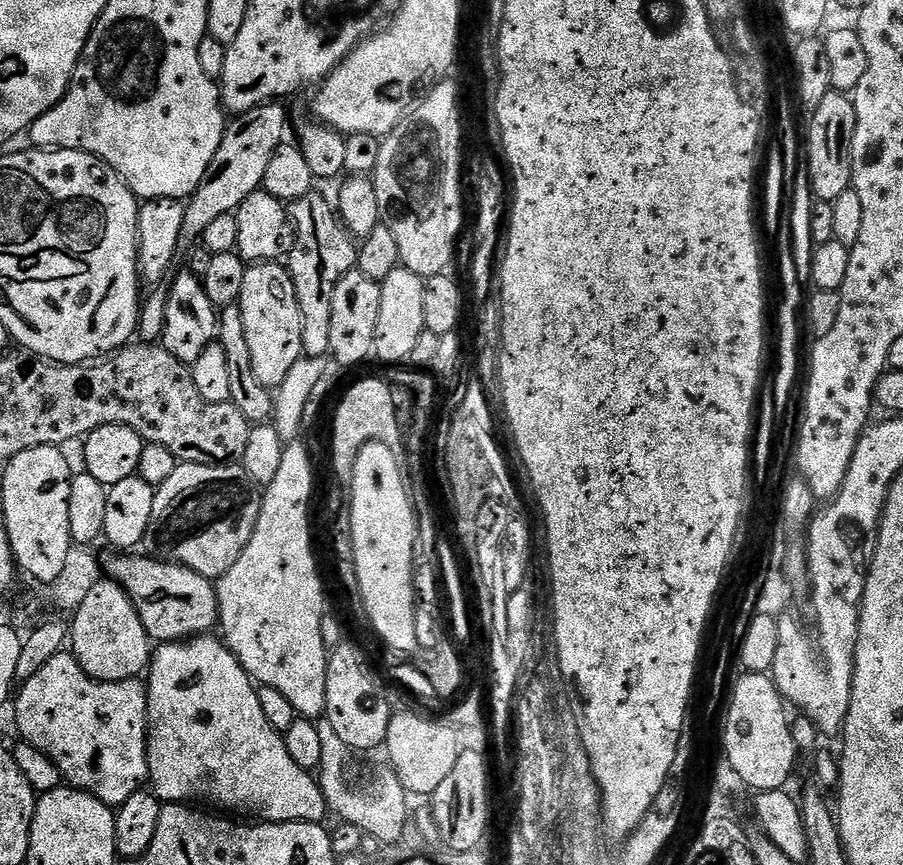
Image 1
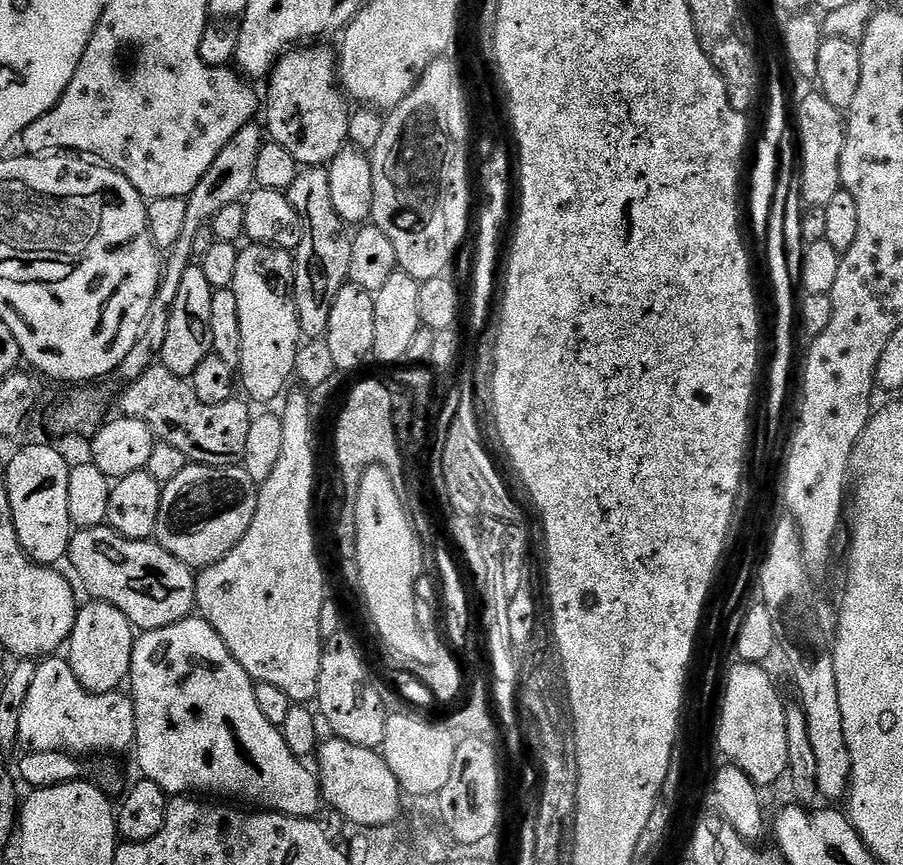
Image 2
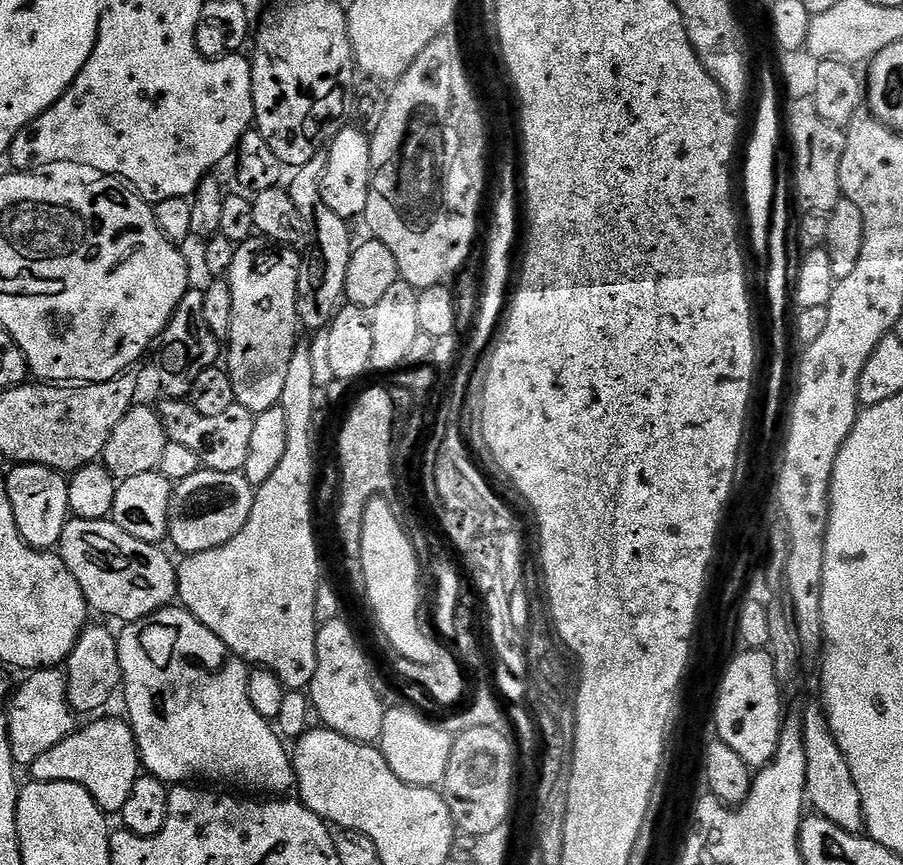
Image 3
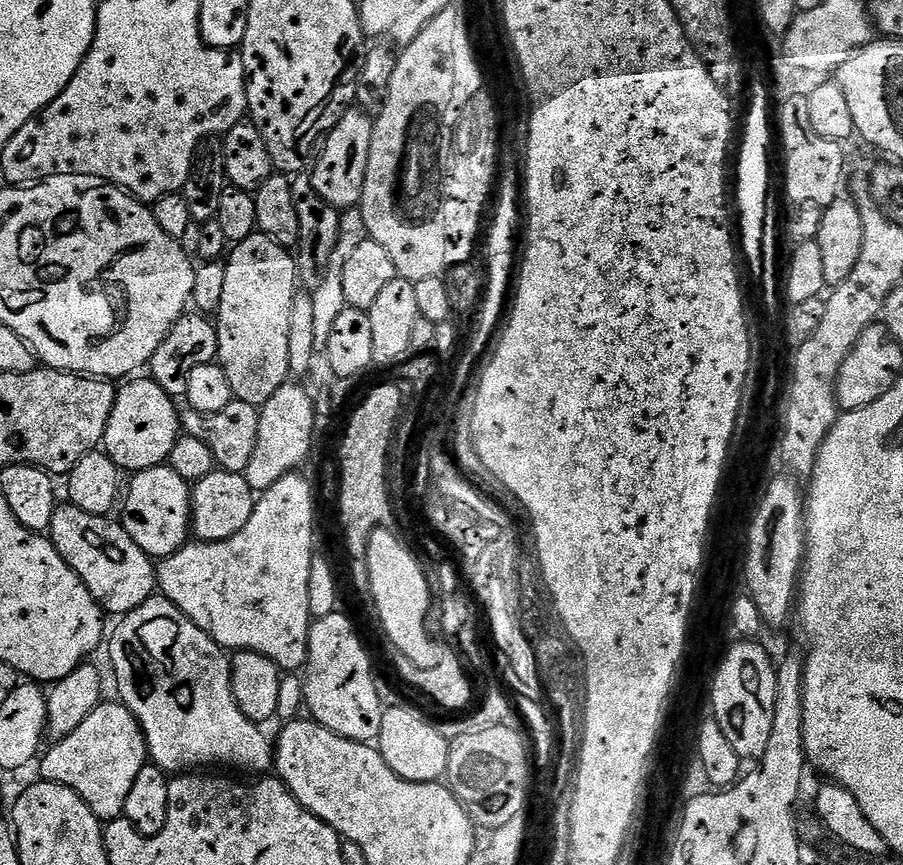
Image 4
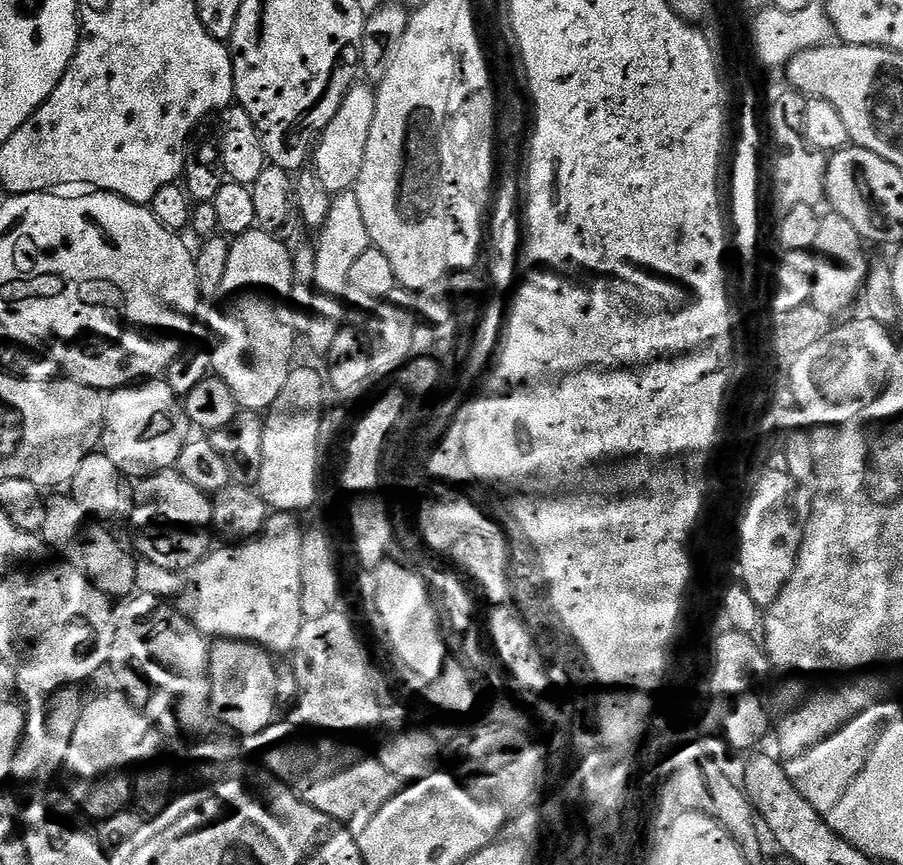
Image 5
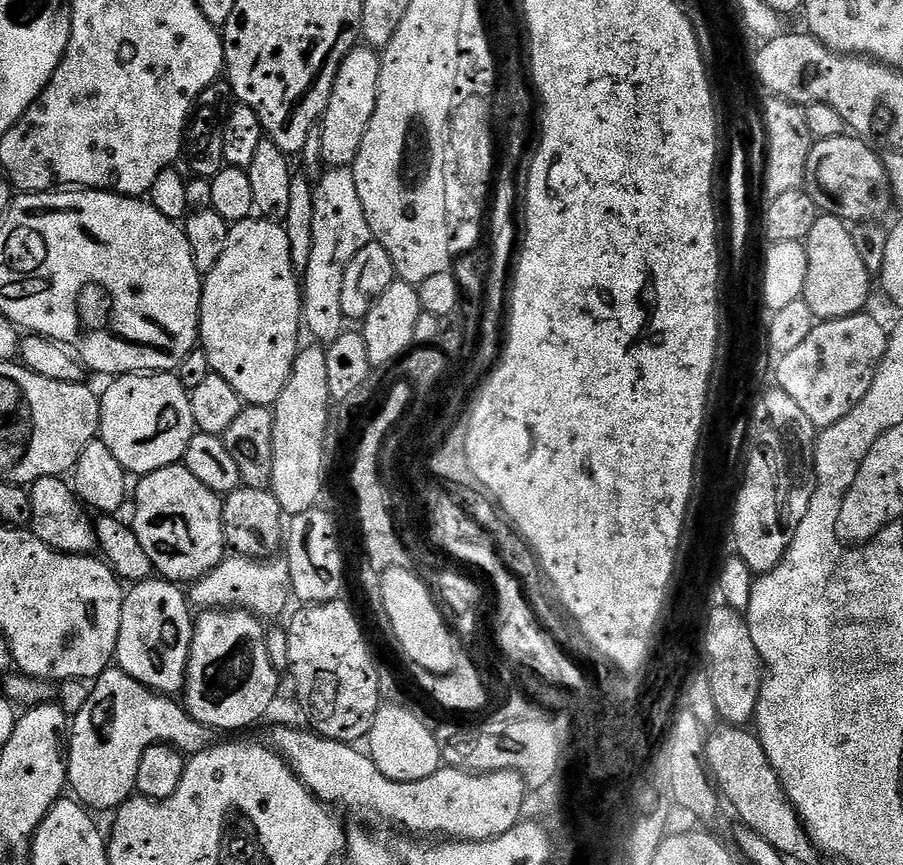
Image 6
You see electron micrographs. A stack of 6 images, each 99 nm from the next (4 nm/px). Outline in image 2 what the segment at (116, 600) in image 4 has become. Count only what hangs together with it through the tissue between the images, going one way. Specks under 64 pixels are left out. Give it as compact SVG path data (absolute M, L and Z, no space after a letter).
M107 526L81 528L72 533L67 559L72 560L72 568L77 576L75 579L84 583L89 597L92 600L104 600L122 610L122 614L126 614L126 618L132 623L133 629L165 628L179 620L187 620L196 608L196 576L193 569L151 539L128 540Z

